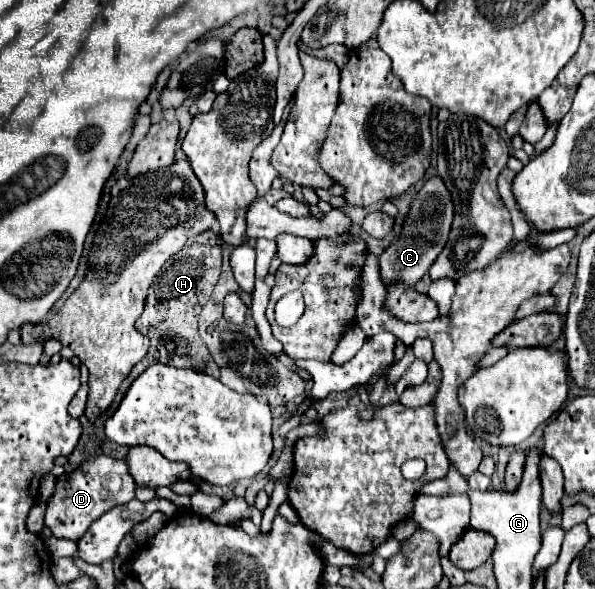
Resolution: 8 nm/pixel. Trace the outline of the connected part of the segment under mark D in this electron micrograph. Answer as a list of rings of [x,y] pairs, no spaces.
[[[95,456],[83,462],[73,474],[63,474],[57,480],[57,490],[49,498],[49,508],[45,514],[45,526],[57,538],[79,540],[87,528],[107,510],[127,504],[135,498],[135,484],[125,468],[123,460],[115,460],[111,456]]]

